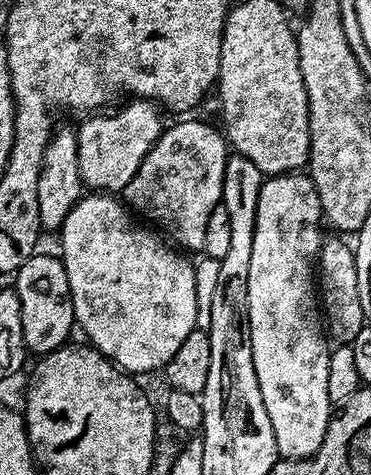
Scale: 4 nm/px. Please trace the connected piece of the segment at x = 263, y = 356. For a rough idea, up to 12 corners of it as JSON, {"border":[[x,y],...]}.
{"border":[[307,174],[265,178],[250,253],[254,373],[285,459],[334,414]]}

